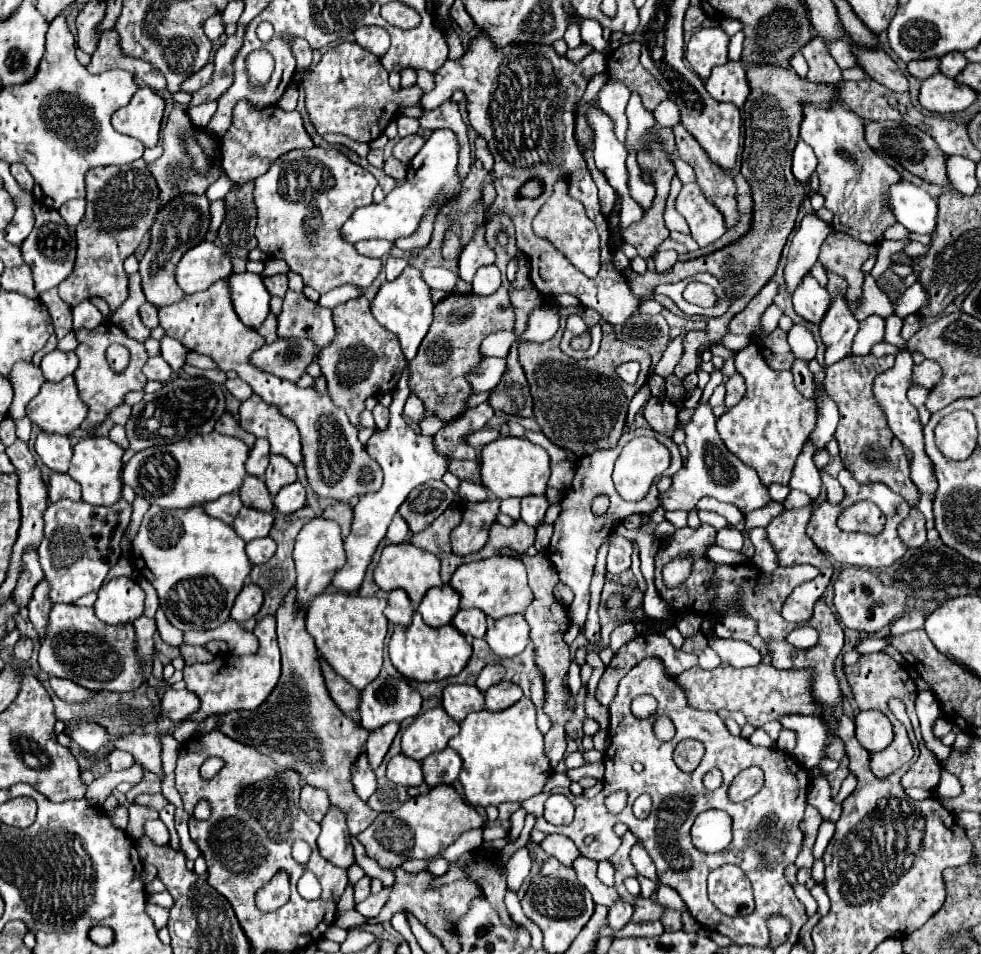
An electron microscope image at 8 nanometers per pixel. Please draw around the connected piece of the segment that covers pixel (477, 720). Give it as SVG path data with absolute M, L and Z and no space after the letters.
M522 698L506 710L480 710L460 722L460 734L448 744L462 758L460 782L466 800L472 806L500 806L502 802L522 802L542 792L552 774L548 756L544 754L544 734L536 726L536 706L530 698Z

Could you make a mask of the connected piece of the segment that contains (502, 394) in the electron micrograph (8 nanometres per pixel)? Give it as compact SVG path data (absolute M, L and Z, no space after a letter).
M512 348L508 354L508 370L502 376L500 384L494 388L490 396L490 404L494 410L502 410L514 416L532 416L532 396L530 386L526 382L524 370L518 364L518 352Z

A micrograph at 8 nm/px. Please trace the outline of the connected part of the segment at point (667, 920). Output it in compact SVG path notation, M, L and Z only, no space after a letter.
M664 910L664 914L662 914L662 918L660 918L660 922L664 924L664 928L666 928L666 932L676 932L676 930L682 930L682 918L680 918L680 914L676 912L676 910Z

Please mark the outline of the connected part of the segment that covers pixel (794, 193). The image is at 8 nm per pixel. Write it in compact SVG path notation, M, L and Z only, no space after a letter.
M752 66L748 68L748 84L750 94L744 104L744 126L746 126L746 140L744 140L744 152L742 152L742 176L748 180L752 190L752 228L732 242L730 246L724 246L712 254L676 262L674 270L670 274L658 274L647 270L644 275L628 274L628 286L636 297L643 300L654 299L660 302L666 309L675 315L679 315L675 303L664 296L654 296L654 286L665 283L676 283L688 276L694 276L698 272L710 272L718 282L724 286L730 308L724 316L706 319L706 332L688 332L684 336L684 354L674 370L674 374L684 380L690 372L696 370L696 350L702 342L718 342L728 332L728 320L736 316L744 306L766 286L766 282L774 276L780 252L786 244L788 234L794 228L798 208L800 204L812 196L812 192L806 192L806 188L794 178L792 174L792 150L796 148L798 136L800 136L800 124L804 118L804 104L814 108L832 108L838 102L838 88L826 86L826 84L814 84L806 78L800 78L796 72L786 68L772 68L772 66Z

